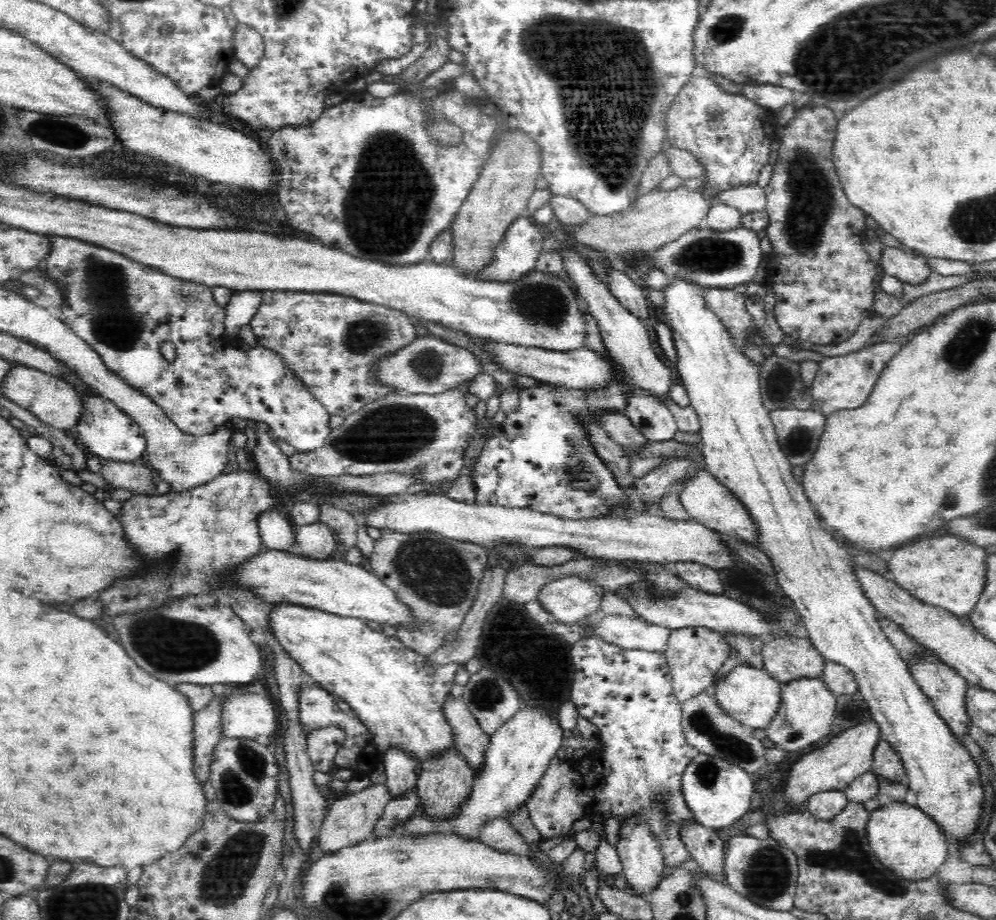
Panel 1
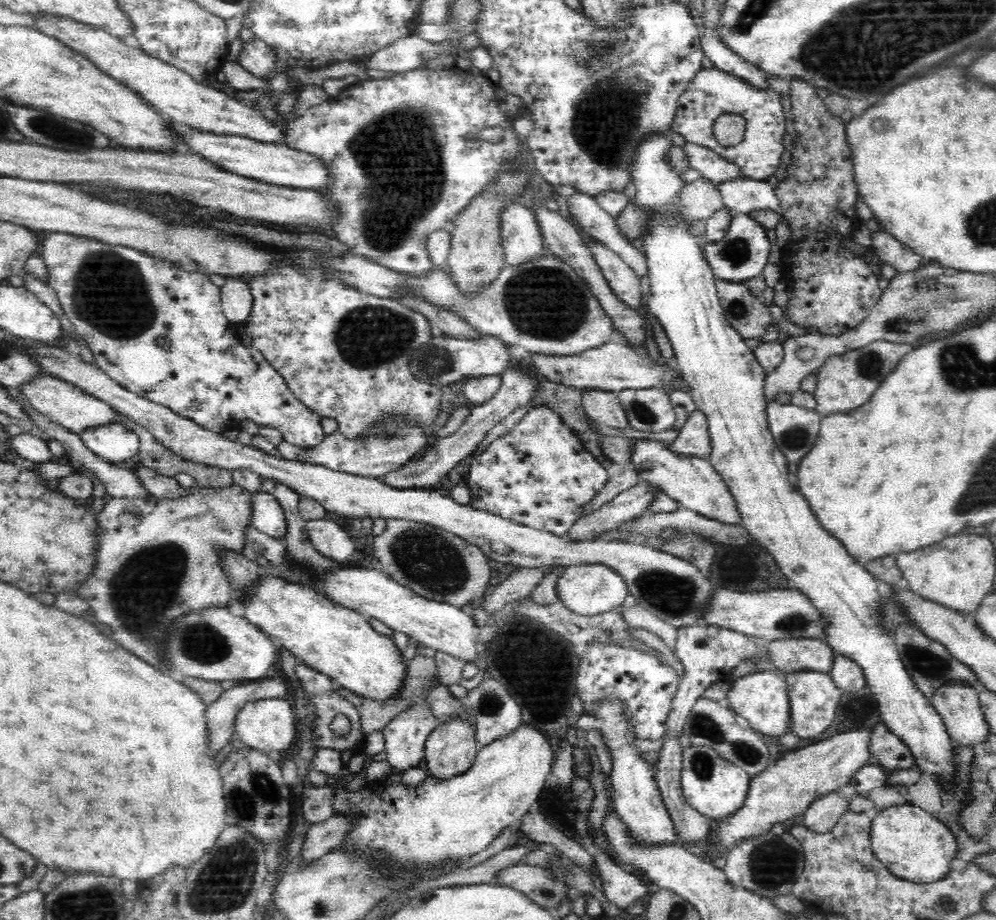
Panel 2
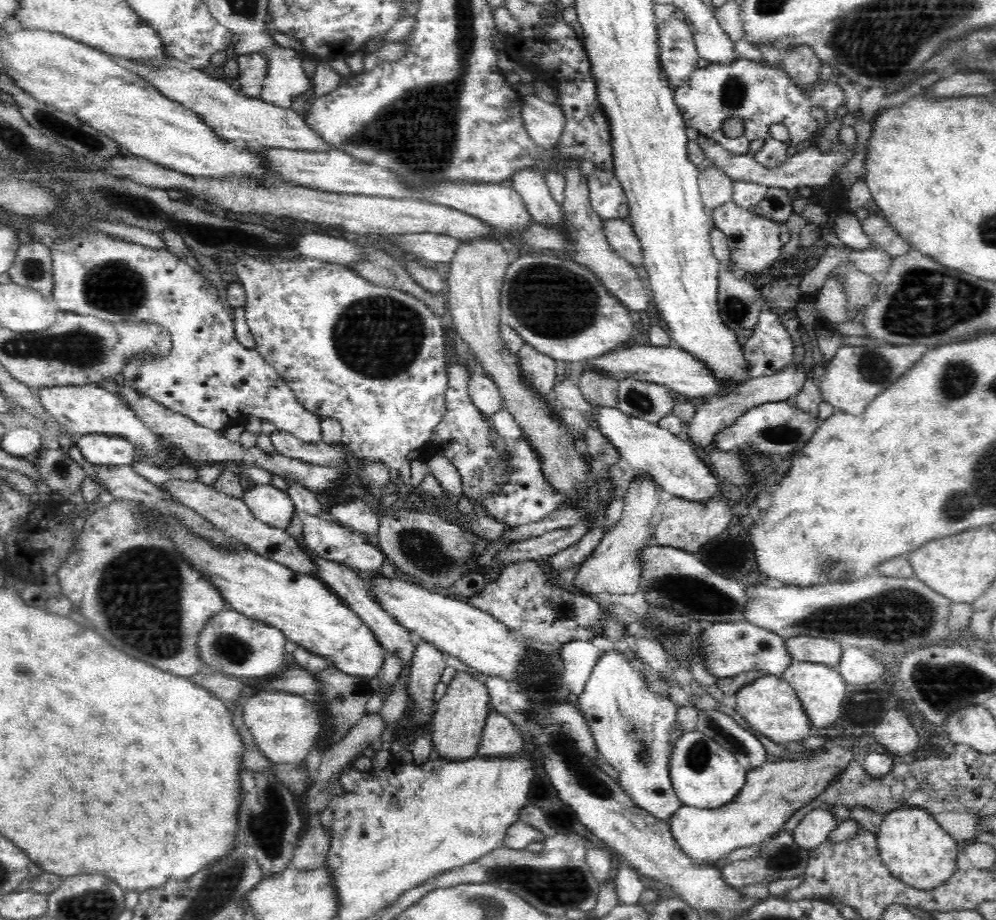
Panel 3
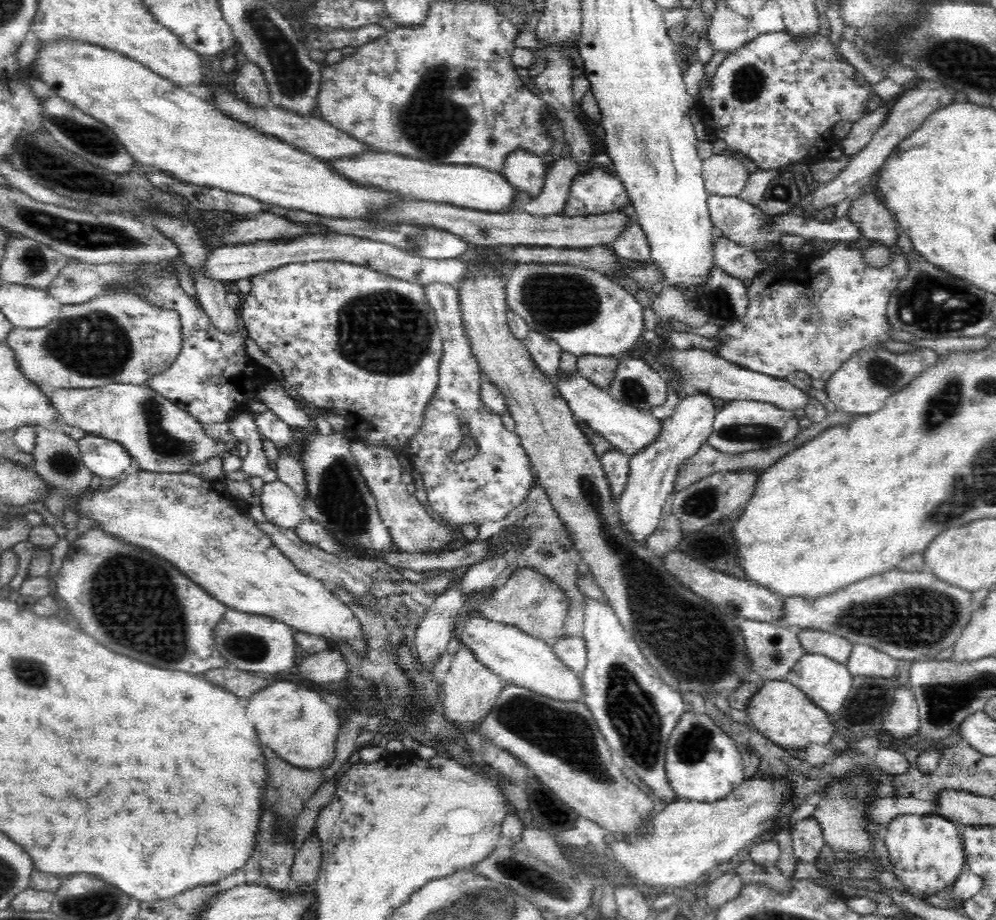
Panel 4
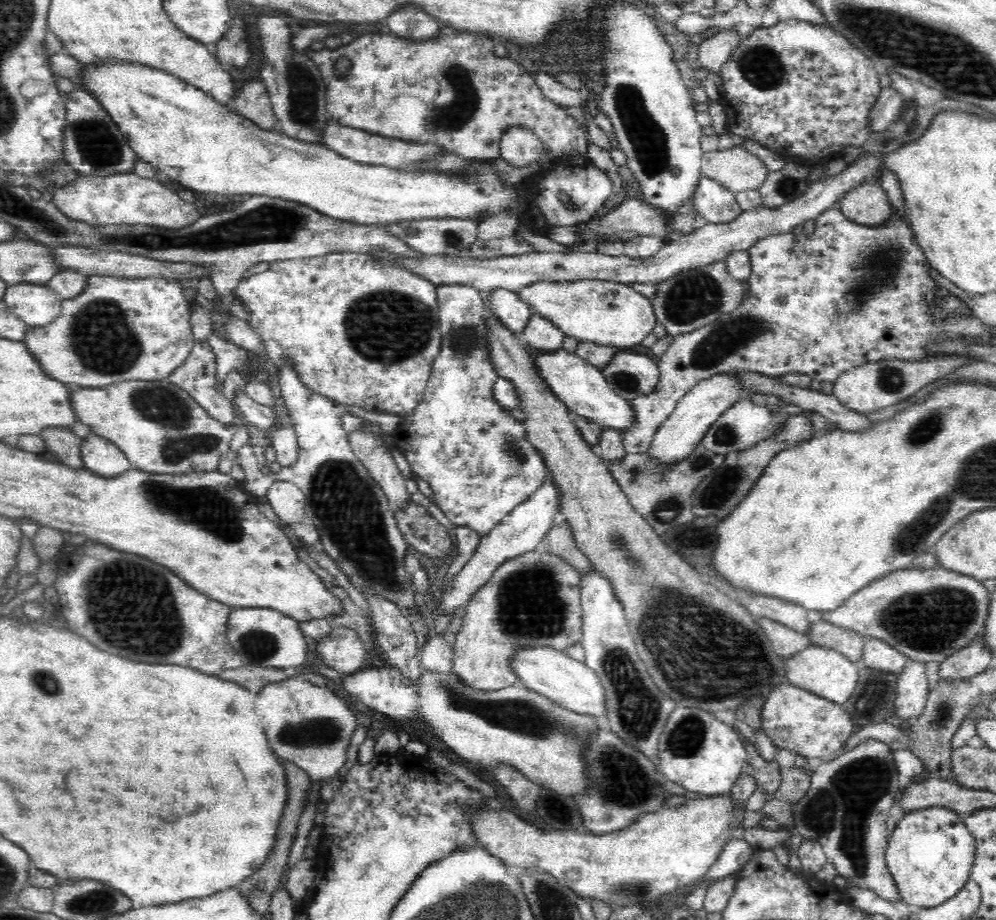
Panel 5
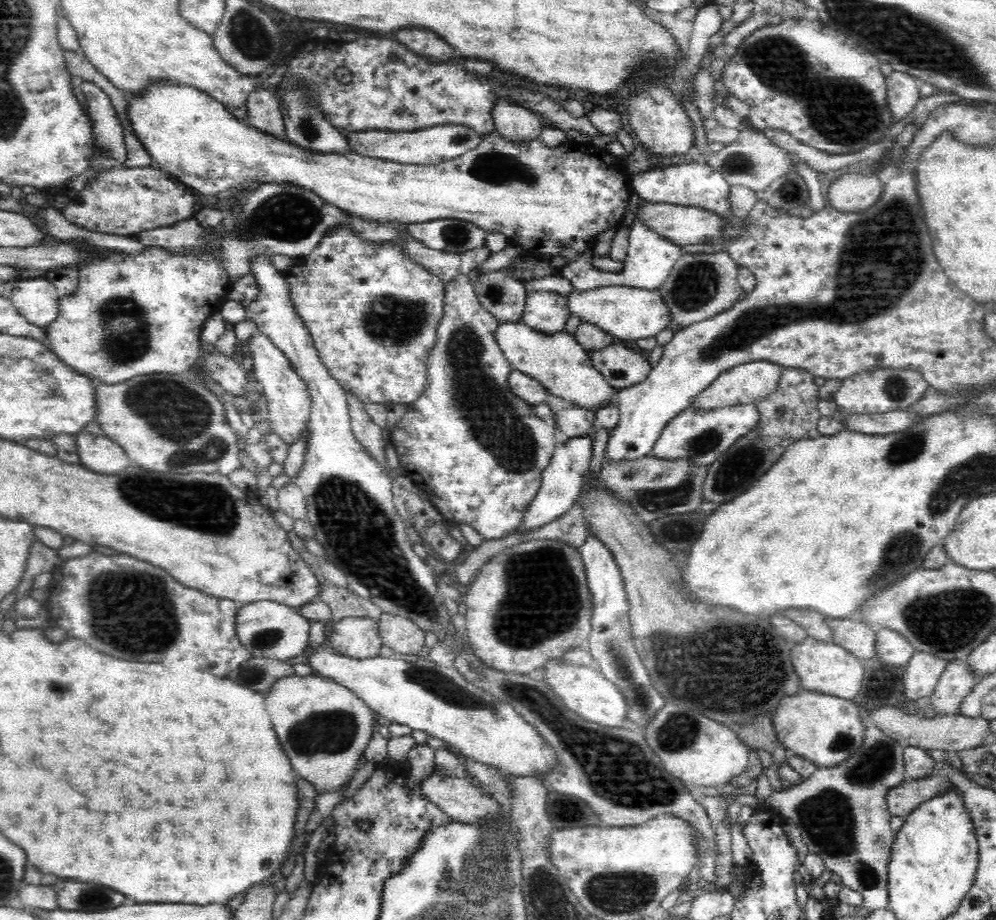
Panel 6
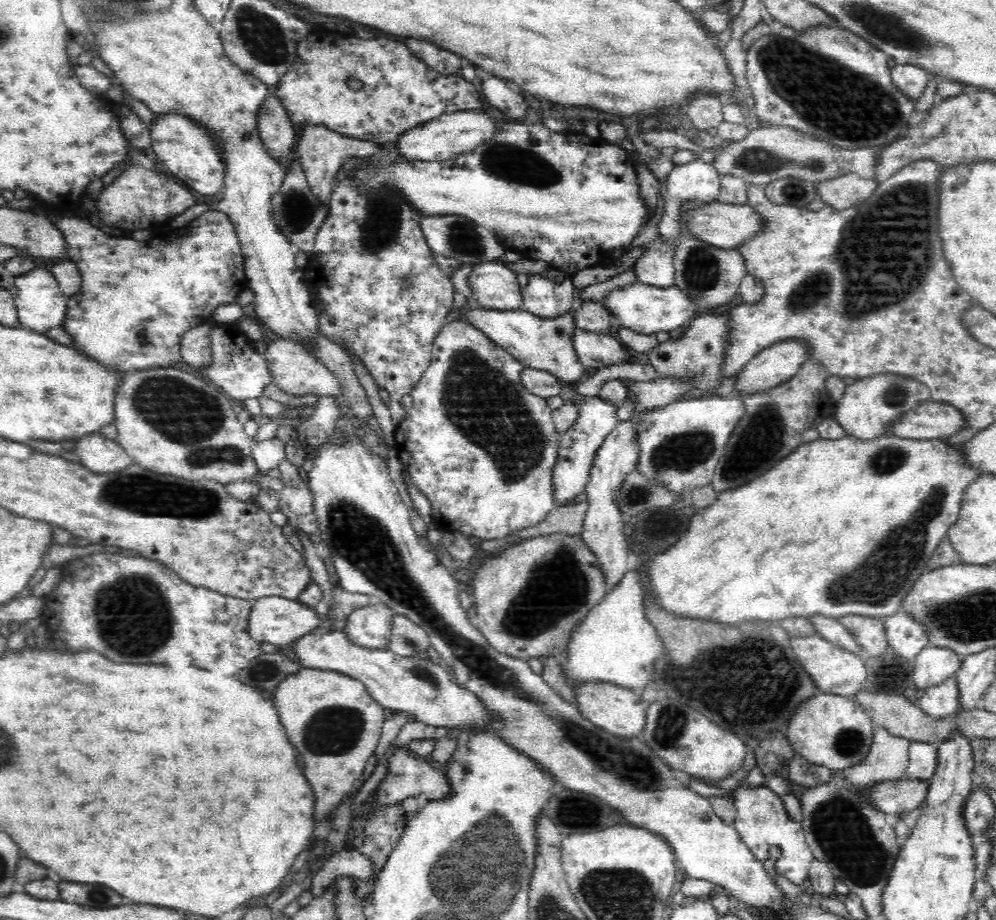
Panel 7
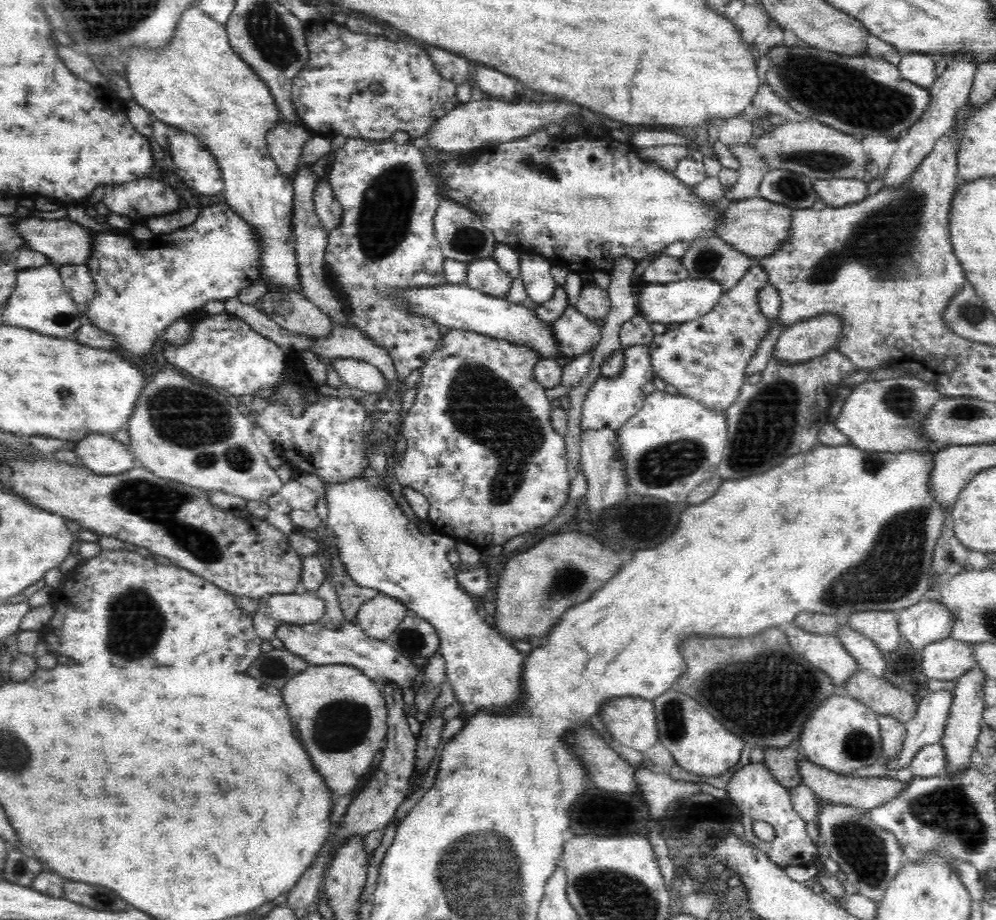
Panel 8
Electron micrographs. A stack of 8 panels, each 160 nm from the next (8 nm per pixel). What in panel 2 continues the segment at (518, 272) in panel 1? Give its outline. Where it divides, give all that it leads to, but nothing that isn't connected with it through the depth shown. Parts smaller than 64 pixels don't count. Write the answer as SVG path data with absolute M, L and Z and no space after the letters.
M514 203L501 214L501 240L506 264L521 265L542 256L546 244L538 220L529 207Z

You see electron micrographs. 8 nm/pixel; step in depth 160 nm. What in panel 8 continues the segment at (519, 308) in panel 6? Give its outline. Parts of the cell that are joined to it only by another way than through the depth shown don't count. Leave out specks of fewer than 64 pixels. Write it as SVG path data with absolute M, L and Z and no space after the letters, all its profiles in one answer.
M493 258L472 260L467 265L466 286L492 297L506 298L513 278Z

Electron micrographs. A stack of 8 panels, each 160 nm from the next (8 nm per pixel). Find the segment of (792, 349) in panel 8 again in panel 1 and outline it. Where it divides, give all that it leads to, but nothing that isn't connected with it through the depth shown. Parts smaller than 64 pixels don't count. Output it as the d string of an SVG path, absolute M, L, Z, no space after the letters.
M564 576L554 582L546 584L538 594L537 600L547 612L554 616L554 620L572 624L596 613L601 609L604 601L605 589L594 582L583 580L578 576Z

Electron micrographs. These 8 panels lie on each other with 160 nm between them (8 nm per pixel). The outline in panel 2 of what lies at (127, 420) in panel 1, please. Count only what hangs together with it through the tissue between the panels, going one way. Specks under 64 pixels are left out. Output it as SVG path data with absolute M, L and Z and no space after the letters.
M120 422L90 426L80 436L88 449L111 463L128 460L139 450L139 436Z

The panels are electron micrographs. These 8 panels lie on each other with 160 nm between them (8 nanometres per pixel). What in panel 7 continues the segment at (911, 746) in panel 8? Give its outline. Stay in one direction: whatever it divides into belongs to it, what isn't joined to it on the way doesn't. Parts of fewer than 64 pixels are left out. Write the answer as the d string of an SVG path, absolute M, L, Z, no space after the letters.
M954 675L940 684L928 687L917 700L917 706L934 719L944 719L958 713L959 686Z

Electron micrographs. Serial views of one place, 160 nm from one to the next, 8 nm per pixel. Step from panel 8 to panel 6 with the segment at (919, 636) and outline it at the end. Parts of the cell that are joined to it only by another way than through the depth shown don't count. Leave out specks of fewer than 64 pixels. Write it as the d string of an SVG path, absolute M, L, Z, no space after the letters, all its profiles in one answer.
M882 628L876 630L875 637L876 656L880 657L880 660L886 662L886 664L906 666L916 652L912 644L896 630Z

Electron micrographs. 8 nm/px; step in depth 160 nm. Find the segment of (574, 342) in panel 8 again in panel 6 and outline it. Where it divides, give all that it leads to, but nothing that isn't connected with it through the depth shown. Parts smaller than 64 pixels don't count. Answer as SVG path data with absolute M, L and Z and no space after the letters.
M623 344L605 346L597 352L590 352L589 359L614 388L621 389L646 379L652 367L644 354L632 351Z

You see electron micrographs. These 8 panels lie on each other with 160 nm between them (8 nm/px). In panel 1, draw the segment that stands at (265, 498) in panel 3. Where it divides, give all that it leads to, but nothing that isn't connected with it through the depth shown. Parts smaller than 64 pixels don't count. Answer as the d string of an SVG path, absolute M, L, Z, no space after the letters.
M270 509L258 517L259 533L264 549L295 550L295 532L290 520L280 509Z

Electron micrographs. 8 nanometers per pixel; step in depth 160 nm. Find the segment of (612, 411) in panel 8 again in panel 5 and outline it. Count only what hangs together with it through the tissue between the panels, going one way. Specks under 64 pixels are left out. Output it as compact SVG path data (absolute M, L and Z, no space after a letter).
M548 477L528 500L514 507L513 512L504 521L494 526L486 536L481 538L472 558L466 562L463 570L455 577L450 589L438 595L442 616L460 614L478 589L482 588L486 582L490 582L494 571L506 561L536 550L539 542L542 542L546 533L551 529L552 522L558 513L560 513L558 489Z

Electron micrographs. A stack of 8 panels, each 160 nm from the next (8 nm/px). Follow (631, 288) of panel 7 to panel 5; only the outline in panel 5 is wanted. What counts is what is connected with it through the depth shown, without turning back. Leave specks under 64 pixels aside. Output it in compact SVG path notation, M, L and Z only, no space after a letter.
M598 279L564 280L564 282L538 280L538 282L532 282L530 286L520 288L516 293L522 301L526 301L526 305L530 305L531 312L552 321L558 329L562 330L562 333L572 336L572 340L576 343L590 341L590 344L613 346L616 349L630 348L635 344L641 344L648 334L653 333L658 323L650 299L642 295L642 291L632 289L630 285L624 283Z

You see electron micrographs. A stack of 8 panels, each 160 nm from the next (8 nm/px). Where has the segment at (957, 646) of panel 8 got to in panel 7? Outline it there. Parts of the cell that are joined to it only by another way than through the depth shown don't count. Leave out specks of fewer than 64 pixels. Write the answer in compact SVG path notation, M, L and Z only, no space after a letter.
M927 646L915 656L914 683L919 689L940 684L955 675L962 662L962 656L952 650Z

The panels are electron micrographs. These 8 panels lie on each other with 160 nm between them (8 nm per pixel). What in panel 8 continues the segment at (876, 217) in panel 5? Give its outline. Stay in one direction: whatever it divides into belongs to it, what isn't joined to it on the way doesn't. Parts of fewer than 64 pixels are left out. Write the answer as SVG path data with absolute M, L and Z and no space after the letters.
M832 178L832 180L813 180L816 194L827 205L853 205L867 197L868 183L862 178Z

